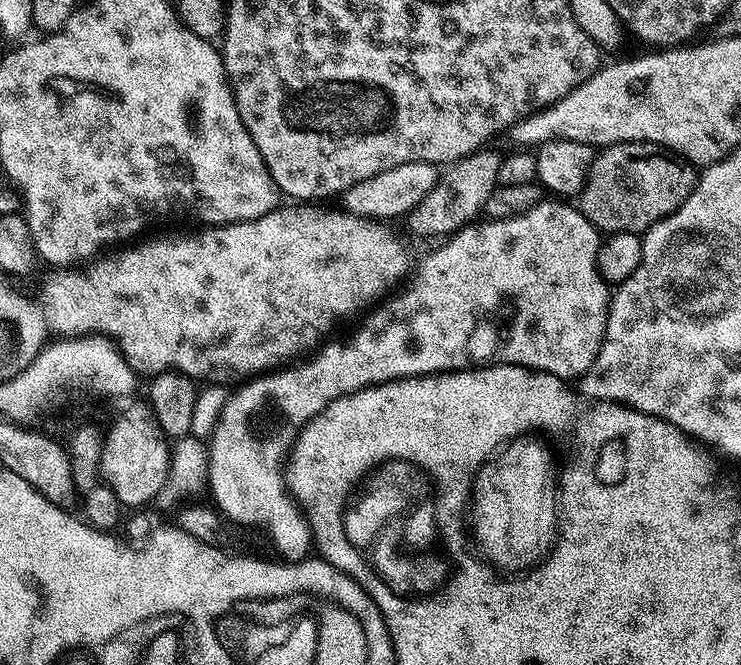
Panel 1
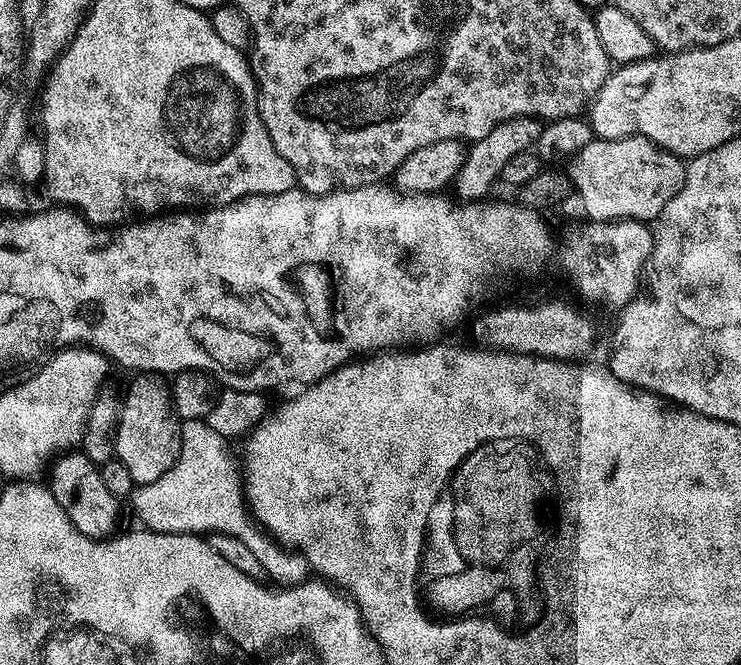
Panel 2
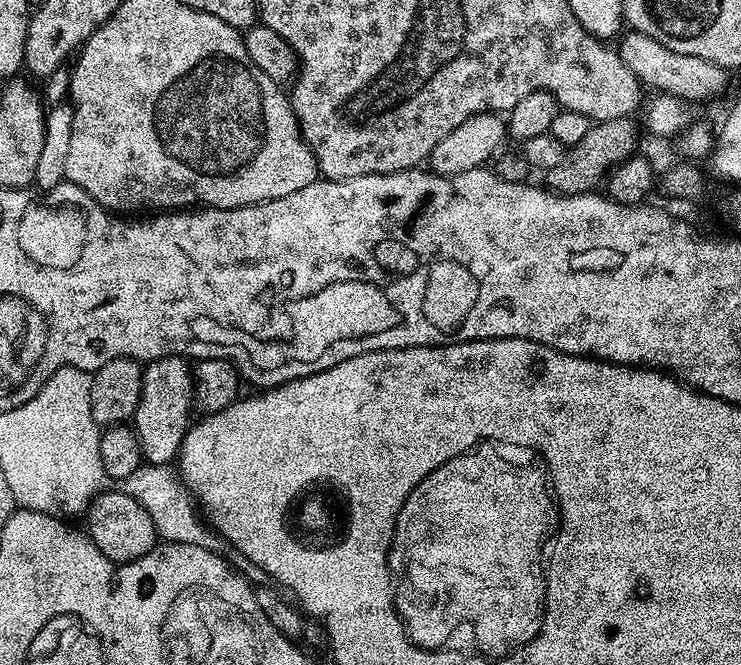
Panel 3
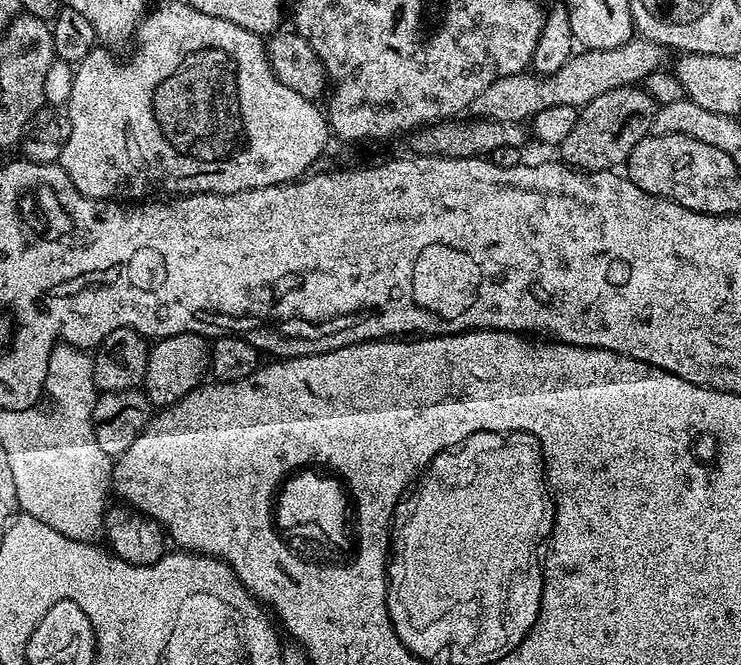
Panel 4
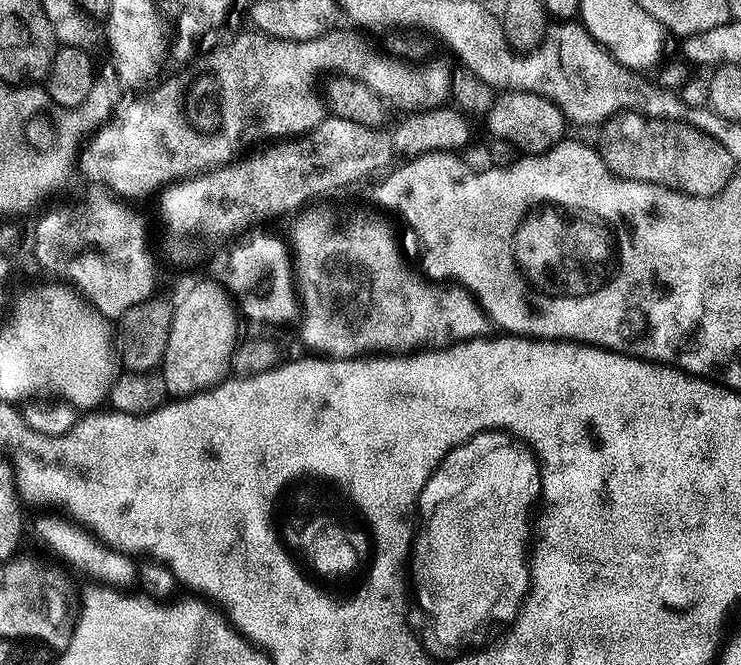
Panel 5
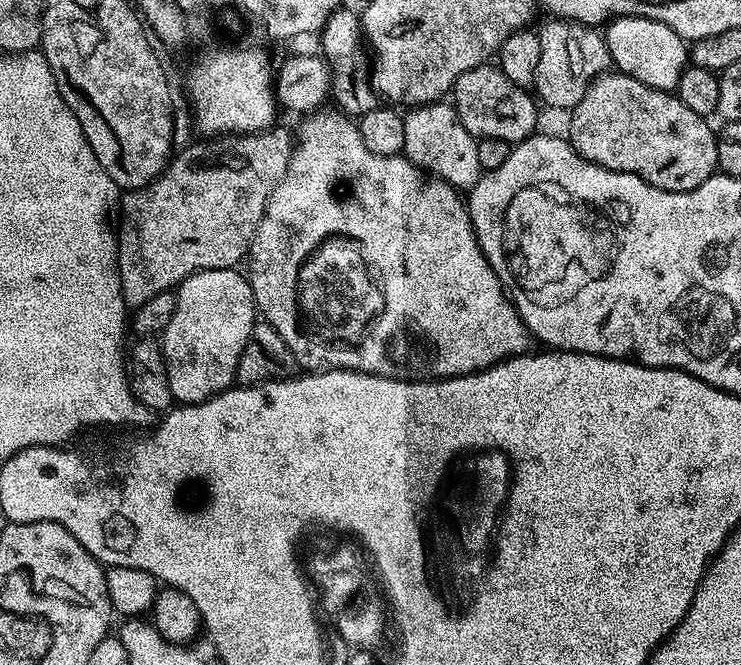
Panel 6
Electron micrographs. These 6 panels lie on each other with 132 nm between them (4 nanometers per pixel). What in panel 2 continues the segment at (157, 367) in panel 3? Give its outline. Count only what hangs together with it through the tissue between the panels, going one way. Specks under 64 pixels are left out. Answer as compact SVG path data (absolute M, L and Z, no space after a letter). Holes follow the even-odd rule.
M136 374L133 377L132 385L129 386L128 393L123 393L120 405L115 459L120 460L126 470L130 470L130 478L134 478L139 486L153 484L174 466L182 443L182 424L174 415L172 389L163 375Z

